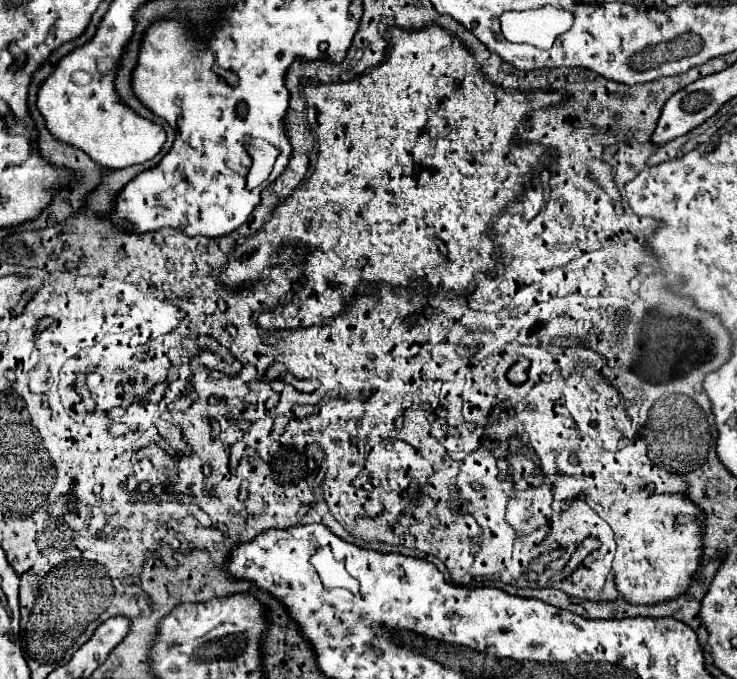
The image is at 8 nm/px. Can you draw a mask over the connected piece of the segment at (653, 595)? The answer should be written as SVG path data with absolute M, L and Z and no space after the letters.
M650 495L632 507L626 513L626 533L618 537L612 565L620 595L632 603L660 603L686 591L698 565L698 523L702 515L680 495Z

